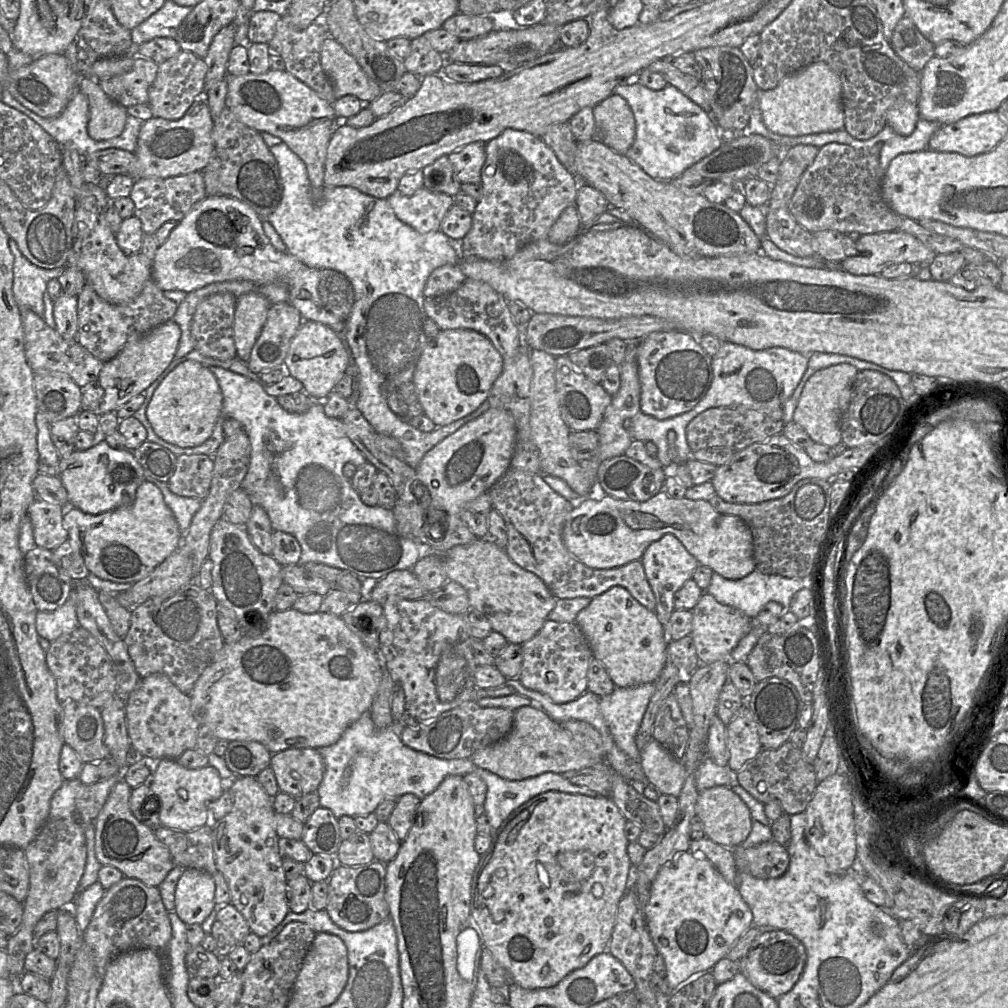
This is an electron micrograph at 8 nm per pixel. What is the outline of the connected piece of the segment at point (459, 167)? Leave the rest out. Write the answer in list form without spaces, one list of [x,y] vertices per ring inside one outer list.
[[[485,143],[467,144],[449,154],[448,159],[461,184],[481,184],[481,169],[486,160]]]

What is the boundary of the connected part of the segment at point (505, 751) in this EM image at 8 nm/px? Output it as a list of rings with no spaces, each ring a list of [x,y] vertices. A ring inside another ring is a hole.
[[[529,706],[515,710],[513,727],[505,738],[477,751],[470,759],[477,767],[514,781],[545,772],[565,774],[603,762],[602,758],[585,751],[560,723],[554,721],[543,709]]]

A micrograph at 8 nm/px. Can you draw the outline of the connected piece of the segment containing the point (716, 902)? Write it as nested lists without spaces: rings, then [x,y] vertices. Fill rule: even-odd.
[[[682,852],[664,866],[661,867],[658,874],[651,883],[650,897],[647,905],[643,908],[643,914],[646,920],[646,924],[654,944],[658,950],[658,954],[661,955],[665,961],[665,978],[672,992],[676,990],[678,985],[684,982],[690,976],[694,978],[700,974],[697,972],[711,971],[713,966],[722,958],[726,957],[730,949],[734,946],[737,940],[742,934],[753,925],[753,915],[750,907],[742,898],[736,883],[728,882],[712,865],[712,863],[706,858],[697,858],[691,852]]]

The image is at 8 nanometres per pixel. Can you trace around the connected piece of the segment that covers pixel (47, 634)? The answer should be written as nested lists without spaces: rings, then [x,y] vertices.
[[[72,590],[70,597],[62,606],[51,612],[38,612],[36,616],[38,635],[51,642],[78,626],[74,590]]]

